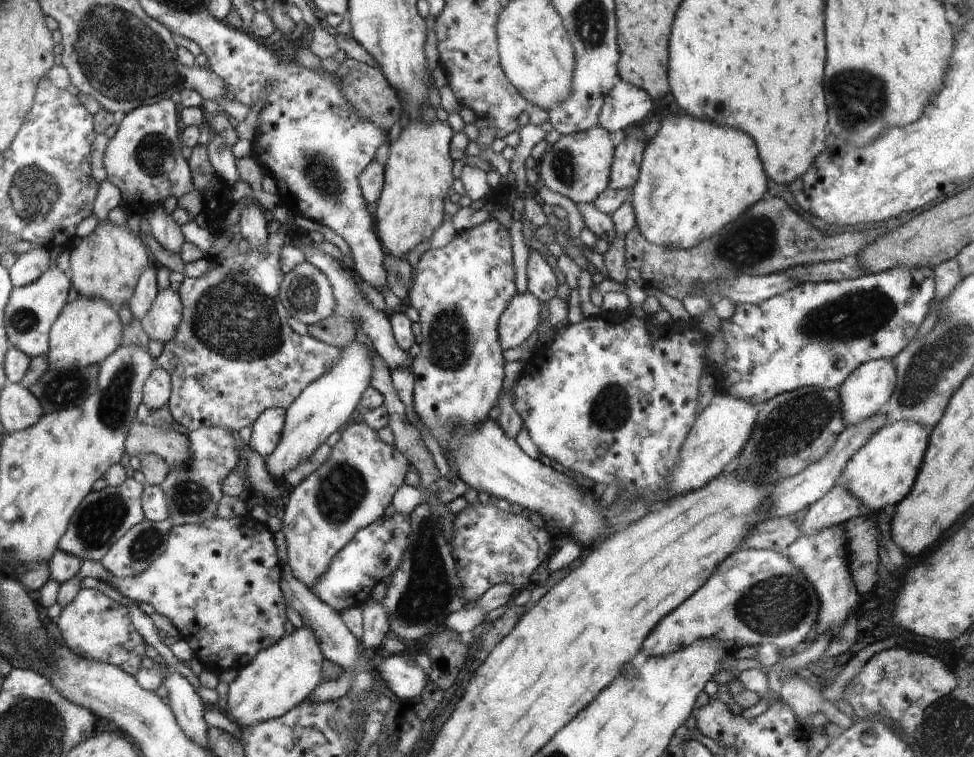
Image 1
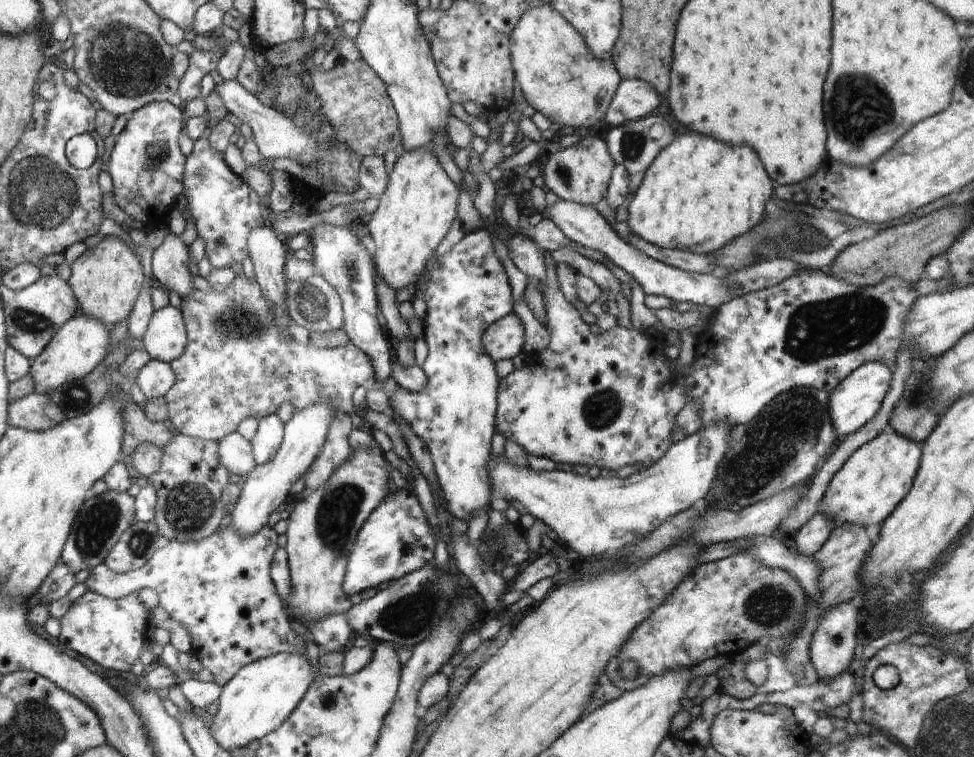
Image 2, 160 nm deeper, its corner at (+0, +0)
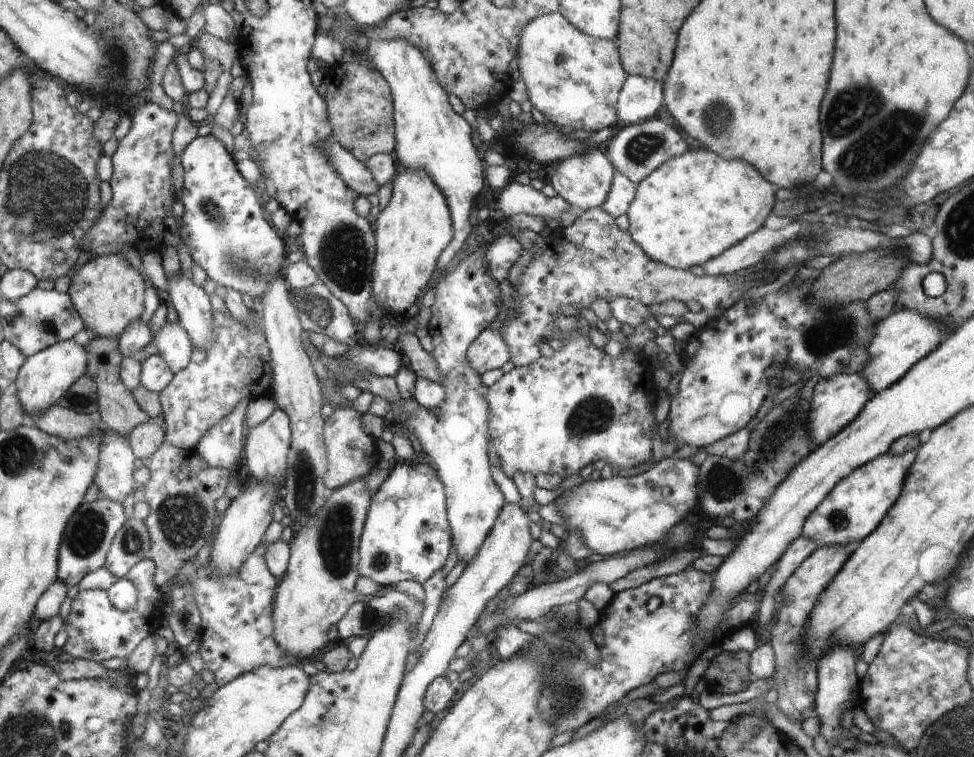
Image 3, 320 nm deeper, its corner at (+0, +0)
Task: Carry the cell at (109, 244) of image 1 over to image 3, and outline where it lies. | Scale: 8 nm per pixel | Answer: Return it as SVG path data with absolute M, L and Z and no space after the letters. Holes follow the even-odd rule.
M106 255L90 258L71 278L67 292L86 329L92 330L97 337L116 339L130 323L140 319L144 310L144 286L147 284L131 260Z

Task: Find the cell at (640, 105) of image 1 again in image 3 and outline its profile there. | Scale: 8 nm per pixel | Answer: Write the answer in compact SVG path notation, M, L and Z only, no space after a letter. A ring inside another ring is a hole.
M628 75L617 100L620 125L635 125L656 117L662 105L662 81L640 75Z

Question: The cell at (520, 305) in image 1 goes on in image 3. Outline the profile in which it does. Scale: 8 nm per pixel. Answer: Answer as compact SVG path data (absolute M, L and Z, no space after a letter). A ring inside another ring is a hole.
M486 329L469 347L468 360L472 368L484 376L486 371L500 369L511 359L508 342L498 330Z

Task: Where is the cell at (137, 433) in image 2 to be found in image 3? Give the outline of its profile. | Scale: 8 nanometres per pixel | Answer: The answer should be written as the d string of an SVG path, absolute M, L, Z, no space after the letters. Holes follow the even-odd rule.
M96 337L85 344L88 350L88 370L86 374L94 381L97 388L99 414L104 430L129 436L129 432L140 423L150 421L149 416L137 405L133 394L121 381L121 360L118 339Z

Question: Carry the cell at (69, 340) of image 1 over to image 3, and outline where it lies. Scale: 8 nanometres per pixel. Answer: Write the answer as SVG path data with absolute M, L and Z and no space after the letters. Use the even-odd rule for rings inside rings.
M74 339L57 342L54 346L27 357L13 386L22 410L28 417L41 415L68 394L68 389L88 370L88 350Z

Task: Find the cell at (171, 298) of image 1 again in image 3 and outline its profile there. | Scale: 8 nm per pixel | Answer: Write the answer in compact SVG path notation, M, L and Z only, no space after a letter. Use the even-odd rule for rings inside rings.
M179 322L166 323L158 329L153 344L174 373L184 370L192 358L192 341Z

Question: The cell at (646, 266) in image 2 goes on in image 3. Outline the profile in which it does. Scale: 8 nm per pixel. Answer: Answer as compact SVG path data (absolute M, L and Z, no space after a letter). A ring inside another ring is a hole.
M513 180L502 189L496 205L505 217L534 214L544 219L552 218L554 222L560 220L560 216L570 209L570 205L562 197L546 197L542 191Z

